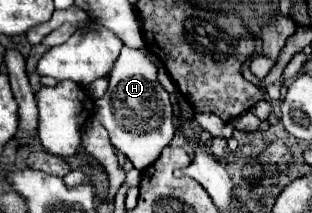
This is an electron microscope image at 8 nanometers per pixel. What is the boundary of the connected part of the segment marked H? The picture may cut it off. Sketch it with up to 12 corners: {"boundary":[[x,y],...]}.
{"boundary":[[124,46],[96,100],[114,148],[144,170],[174,136],[146,50]]}

